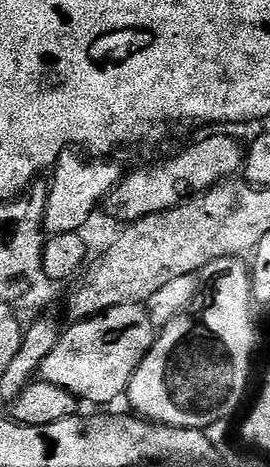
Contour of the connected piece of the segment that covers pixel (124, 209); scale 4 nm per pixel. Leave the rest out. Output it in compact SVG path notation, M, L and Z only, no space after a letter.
M210 135L199 143L183 149L171 159L150 163L139 171L127 174L107 194L104 211L118 222L118 225L135 223L145 215L160 213L204 194L209 187L224 179L235 178L244 167L244 147L230 135Z

